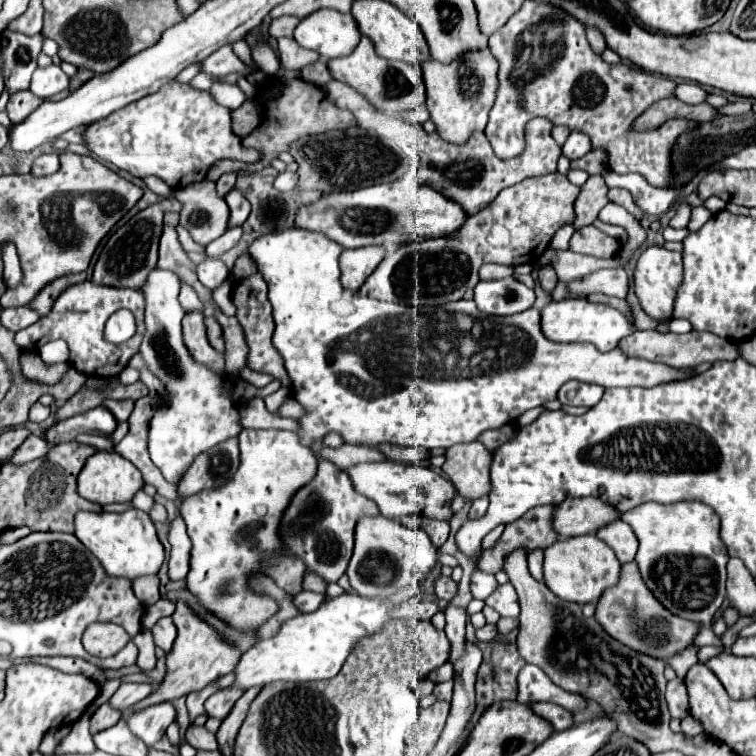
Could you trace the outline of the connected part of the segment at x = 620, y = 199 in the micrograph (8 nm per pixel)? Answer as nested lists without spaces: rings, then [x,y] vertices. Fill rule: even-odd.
[[[610,189],[610,191],[608,191],[608,199],[610,199],[612,203],[618,203],[618,205],[626,207],[630,213],[634,213],[634,217],[636,217],[636,219],[642,219],[642,217],[644,217],[644,215],[642,215],[642,211],[634,205],[632,195],[630,195],[626,189]]]

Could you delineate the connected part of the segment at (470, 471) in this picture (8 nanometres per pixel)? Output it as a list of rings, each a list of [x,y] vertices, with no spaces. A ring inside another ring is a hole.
[[[480,441],[454,445],[446,449],[444,457],[442,471],[450,477],[464,499],[474,501],[490,493],[492,453]]]

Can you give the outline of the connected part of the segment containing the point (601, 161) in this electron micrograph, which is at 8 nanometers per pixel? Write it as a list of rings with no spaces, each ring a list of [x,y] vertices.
[[[592,149],[582,159],[576,159],[572,163],[572,169],[584,169],[590,175],[592,173],[602,173],[604,167],[606,167],[606,151],[604,149]]]

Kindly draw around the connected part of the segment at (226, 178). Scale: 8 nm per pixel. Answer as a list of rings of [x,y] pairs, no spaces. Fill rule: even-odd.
[[[224,173],[218,181],[216,181],[216,189],[220,193],[220,197],[224,197],[236,183],[237,174],[236,173]]]

